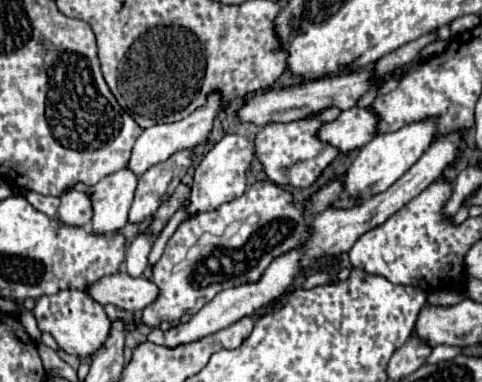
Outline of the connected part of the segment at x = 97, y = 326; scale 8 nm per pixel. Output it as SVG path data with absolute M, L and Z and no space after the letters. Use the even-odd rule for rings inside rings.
M58 291L54 295L44 295L34 303L32 315L36 317L38 329L42 333L50 333L56 343L60 345L62 351L76 355L76 357L90 357L98 351L98 347L102 347L102 343L106 341L106 335L110 333L110 319L104 313L104 307L94 301L88 293L84 291Z

